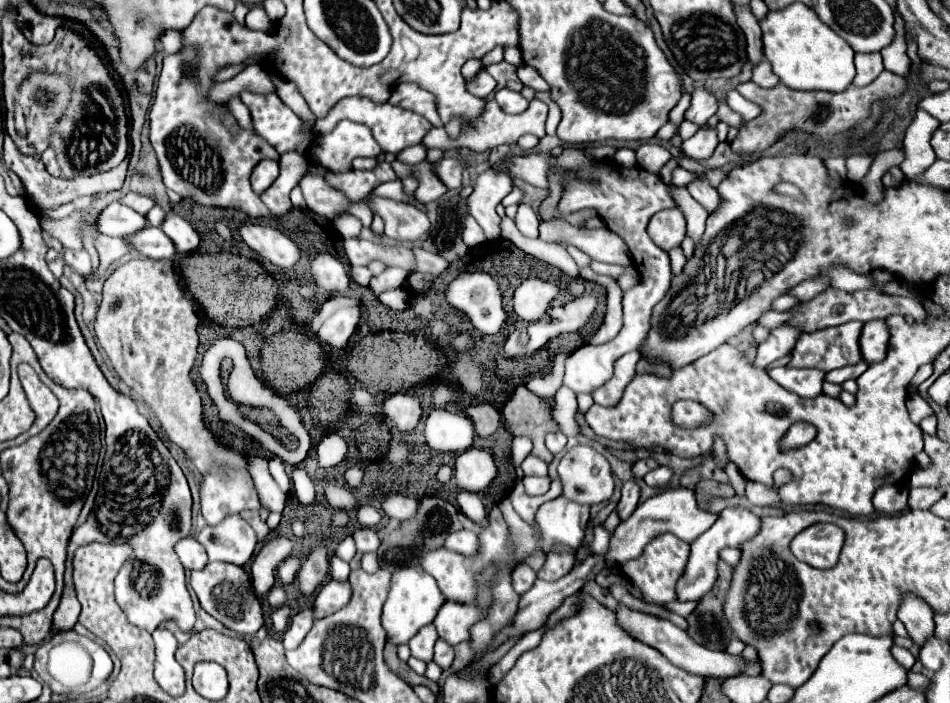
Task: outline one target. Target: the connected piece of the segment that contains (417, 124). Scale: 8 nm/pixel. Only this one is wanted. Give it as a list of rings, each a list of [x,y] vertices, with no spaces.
[[[352,96],[352,98],[342,98],[342,100],[328,112],[328,116],[316,120],[312,132],[314,132],[314,134],[326,134],[328,130],[334,130],[334,128],[336,128],[336,122],[340,122],[340,120],[344,120],[344,118],[354,120],[354,122],[360,122],[360,124],[366,124],[366,126],[372,130],[376,142],[380,142],[380,146],[384,148],[384,152],[392,152],[392,154],[398,154],[398,152],[402,152],[402,150],[408,148],[408,146],[420,144],[422,138],[424,138],[424,134],[432,128],[432,124],[430,124],[426,118],[420,118],[420,114],[416,114],[416,112],[412,112],[412,110],[404,110],[402,106],[394,106],[394,104],[390,104],[390,102],[378,104],[378,102],[372,102],[370,98]]]

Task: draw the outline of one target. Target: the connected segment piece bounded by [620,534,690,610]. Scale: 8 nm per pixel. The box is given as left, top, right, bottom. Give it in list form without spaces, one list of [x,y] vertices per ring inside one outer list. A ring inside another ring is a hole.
[[[658,534],[644,548],[642,556],[636,558],[636,560],[624,562],[624,566],[620,566],[620,572],[626,578],[632,578],[632,582],[636,582],[636,586],[640,586],[646,604],[656,604],[656,606],[660,606],[660,608],[666,610],[664,602],[678,600],[676,598],[676,582],[682,578],[682,574],[686,570],[688,554],[690,554],[690,546],[686,542],[680,542],[672,534]]]

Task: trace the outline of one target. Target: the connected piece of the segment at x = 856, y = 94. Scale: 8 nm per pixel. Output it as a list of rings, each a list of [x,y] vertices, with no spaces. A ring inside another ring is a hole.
[[[884,70],[868,86],[864,86],[864,88],[850,86],[840,94],[832,94],[832,92],[798,92],[798,90],[792,90],[792,88],[788,88],[784,84],[778,84],[774,88],[760,88],[754,82],[744,82],[736,90],[744,98],[748,98],[750,102],[758,104],[762,108],[762,114],[760,114],[760,118],[754,118],[744,128],[740,128],[736,140],[732,142],[732,150],[736,154],[750,154],[754,150],[764,150],[788,128],[806,130],[806,132],[816,134],[816,136],[820,136],[822,140],[828,142],[830,136],[834,136],[836,132],[848,130],[850,126],[854,126],[862,118],[866,118],[868,110],[870,110],[870,104],[874,100],[892,98],[892,96],[900,94],[904,90],[904,86],[906,86],[904,78],[896,76],[896,74],[888,72],[888,70]]]

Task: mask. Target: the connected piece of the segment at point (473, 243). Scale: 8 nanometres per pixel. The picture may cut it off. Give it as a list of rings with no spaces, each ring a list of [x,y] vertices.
[[[467,215],[462,221],[462,240],[468,248],[476,248],[486,240],[484,232],[480,230],[480,226],[476,224],[476,220],[470,215]]]

